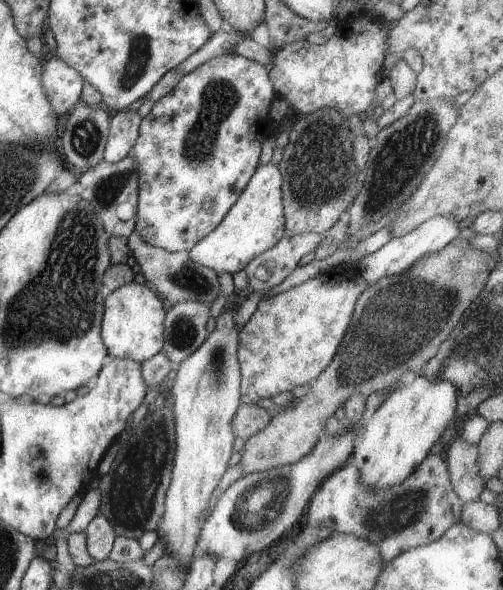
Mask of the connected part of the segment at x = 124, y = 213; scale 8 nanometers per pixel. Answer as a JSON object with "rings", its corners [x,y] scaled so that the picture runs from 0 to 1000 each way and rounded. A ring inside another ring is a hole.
{"rings":[[[250,263],[233,276],[199,273],[191,281],[155,293],[161,315],[159,332],[175,339],[179,349],[201,373],[207,390],[217,402],[247,400],[252,403],[268,390],[270,361],[274,356],[274,288],[272,275]]]}

